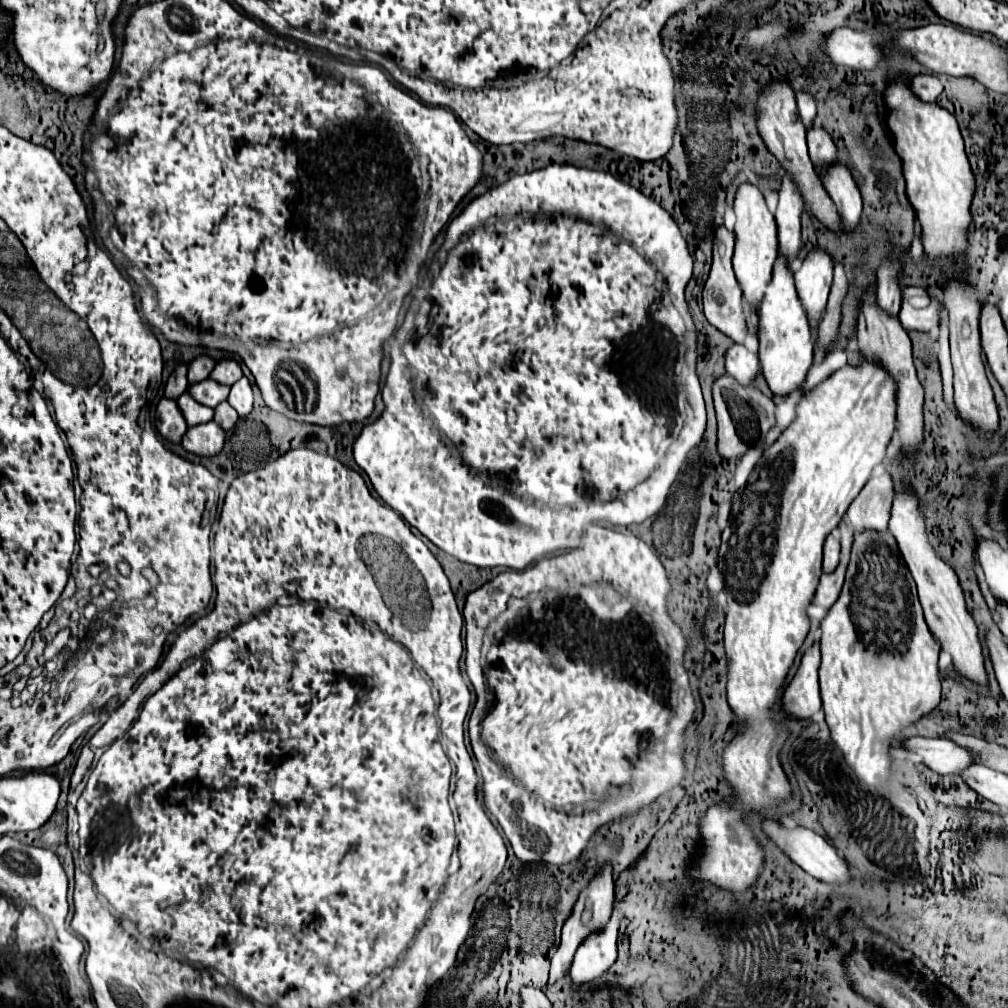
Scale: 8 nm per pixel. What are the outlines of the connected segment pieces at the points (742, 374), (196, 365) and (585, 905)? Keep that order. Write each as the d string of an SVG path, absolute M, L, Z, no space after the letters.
M733 345L725 353L725 371L745 387L753 387L759 373L759 359L745 345Z
M197 355L191 363L189 363L189 383L199 383L203 379L207 379L215 367L215 359L211 355Z
M603 865L601 873L593 879L593 885L589 885L587 889L583 889L583 893L579 895L571 917L565 921L563 925L563 935L561 935L561 943L557 953L551 957L551 975L549 975L549 985L557 983L559 979L563 979L569 973L569 965L573 963L577 945L581 945L581 941L585 941L585 937L597 933L597 929L601 929L601 925L605 925L605 921L609 921L609 911L613 905L613 877L611 877L611 867Z

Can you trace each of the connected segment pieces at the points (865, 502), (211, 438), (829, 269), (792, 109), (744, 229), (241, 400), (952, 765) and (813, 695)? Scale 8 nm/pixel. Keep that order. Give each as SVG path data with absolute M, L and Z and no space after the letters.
M889 473L869 479L847 511L853 529L859 533L865 529L887 531L891 497L893 497L893 483Z
M207 421L207 425L189 427L181 445L195 455L211 457L221 451L223 441L225 441L225 431L215 421Z
M815 249L795 273L795 287L811 327L821 323L833 277L833 259L827 251Z
M775 83L769 85L763 91L761 101L757 101L757 125L759 125L759 133L765 141L765 145L769 147L769 151L781 161L783 169L795 175L797 185L801 187L803 195L805 195L805 203L807 209L829 229L837 231L841 229L841 219L837 215L837 209L831 201L831 197L827 195L827 191L821 187L821 181L817 179L813 165L809 161L809 153L807 153L807 141L805 141L805 129L801 123L801 117L797 113L797 105L795 105L795 93L789 89L789 85L785 83Z
M743 183L737 191L735 217L737 217L737 223L735 223L737 245L735 245L735 255L733 255L733 269L735 269L735 277L739 281L739 287L743 291L743 307L745 307L749 331L757 333L757 319L759 319L759 305L763 301L763 287L769 285L771 275L773 275L773 265L779 255L777 225L775 225L775 217L767 209L767 203L765 203L761 191L751 183Z
M241 377L233 387L227 397L229 405L239 413L239 417L247 417L253 407L253 389L247 377Z
M909 737L905 739L905 747L919 755L919 759L933 771L941 775L959 775L965 765L977 765L977 757L959 745L953 745L949 739L923 739Z
M819 641L803 655L801 665L789 687L785 689L783 707L789 715L799 719L809 719L821 711L821 697L819 697L819 681L817 671L821 665L821 651Z

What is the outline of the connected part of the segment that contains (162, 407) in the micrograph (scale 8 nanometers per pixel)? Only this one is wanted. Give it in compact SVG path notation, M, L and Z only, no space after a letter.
M163 397L157 405L157 431L171 443L179 443L187 423L185 417L181 417L181 409L177 409L177 401L175 399L167 399Z

